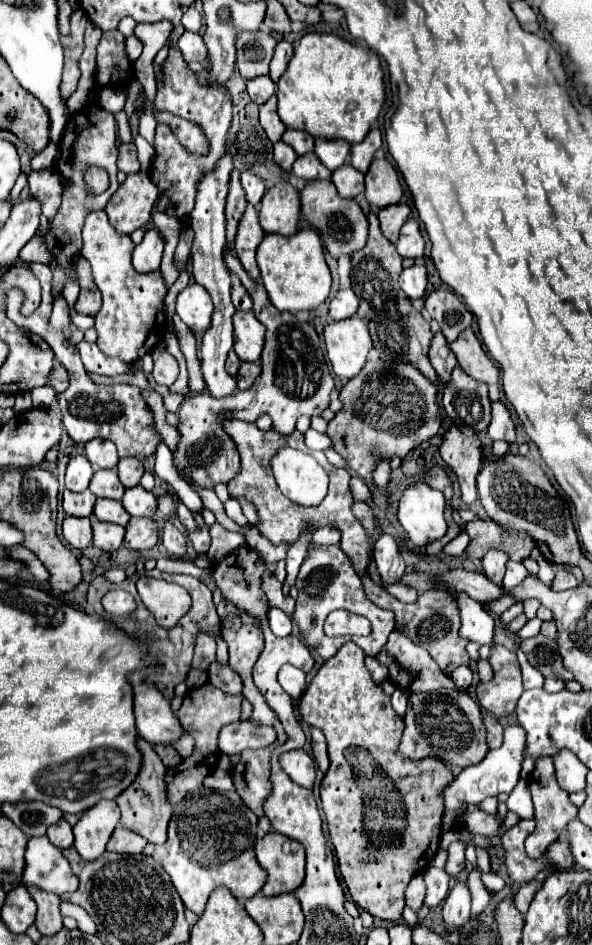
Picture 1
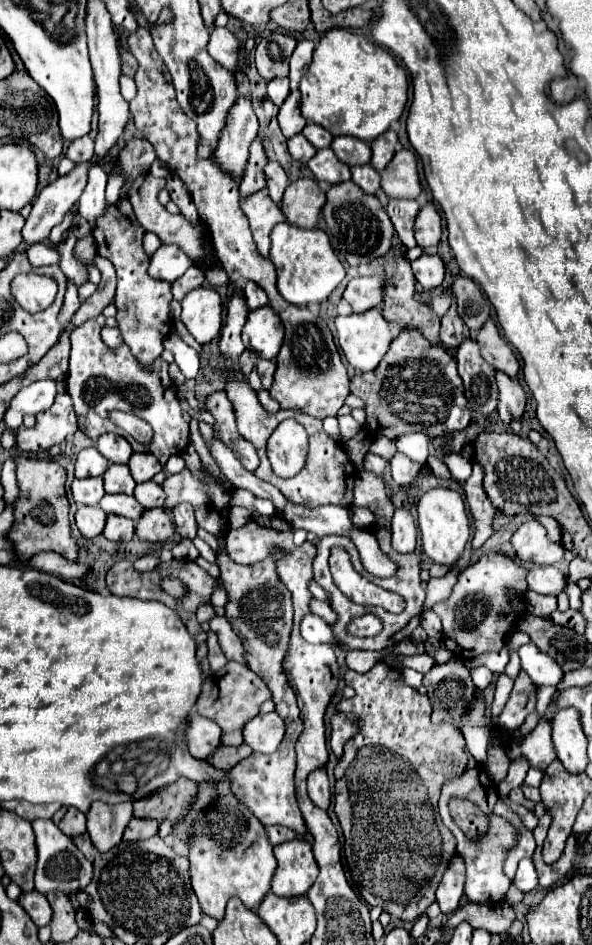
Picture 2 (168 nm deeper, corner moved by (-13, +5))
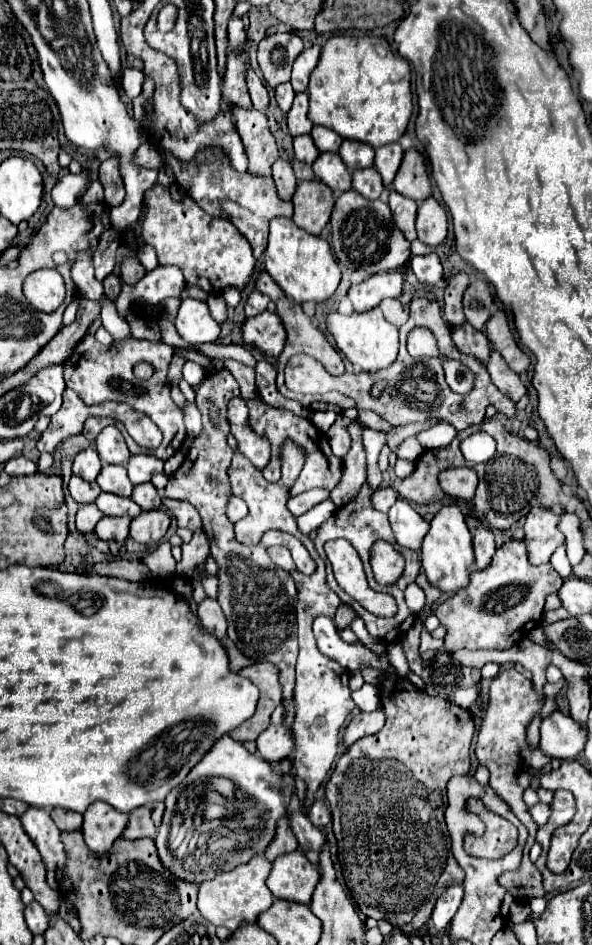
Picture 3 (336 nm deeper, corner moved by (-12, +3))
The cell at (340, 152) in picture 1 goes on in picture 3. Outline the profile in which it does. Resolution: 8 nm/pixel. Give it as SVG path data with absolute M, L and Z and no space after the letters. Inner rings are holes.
M345 139L339 147L339 155L349 169L365 169L365 167L373 167L375 151L367 143Z

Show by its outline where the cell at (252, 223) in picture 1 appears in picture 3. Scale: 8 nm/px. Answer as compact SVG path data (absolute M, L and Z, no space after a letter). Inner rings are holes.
M209 153L199 155L199 163L181 163L173 155L165 155L165 163L171 165L177 183L199 203L205 207L209 215L219 215L219 201L223 211L229 215L231 223L245 235L245 239L255 247L255 259L263 257L267 235L269 235L269 221L275 217L291 217L293 205L285 203L275 193L275 183L271 177L253 177L249 173L235 173L221 155L207 159Z

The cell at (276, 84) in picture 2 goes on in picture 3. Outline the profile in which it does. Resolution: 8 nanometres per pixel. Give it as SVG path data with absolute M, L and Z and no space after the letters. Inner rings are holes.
M283 83L283 85L275 87L275 101L283 113L287 113L291 109L293 97L295 97L295 91L291 89L291 83Z

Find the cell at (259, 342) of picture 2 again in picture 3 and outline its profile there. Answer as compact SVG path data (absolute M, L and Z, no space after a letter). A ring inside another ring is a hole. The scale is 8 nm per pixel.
M263 311L243 323L243 341L257 347L267 357L279 357L285 343L285 329L277 313Z

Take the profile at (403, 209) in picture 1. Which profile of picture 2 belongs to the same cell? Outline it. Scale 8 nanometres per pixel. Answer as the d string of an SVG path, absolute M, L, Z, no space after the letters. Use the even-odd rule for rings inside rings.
M390 199L390 205L386 207L394 227L396 227L396 233L400 237L400 241L412 249L416 247L416 239L414 239L414 233L412 233L412 227L414 227L414 219L420 211L420 205L418 201L410 201L410 199Z

